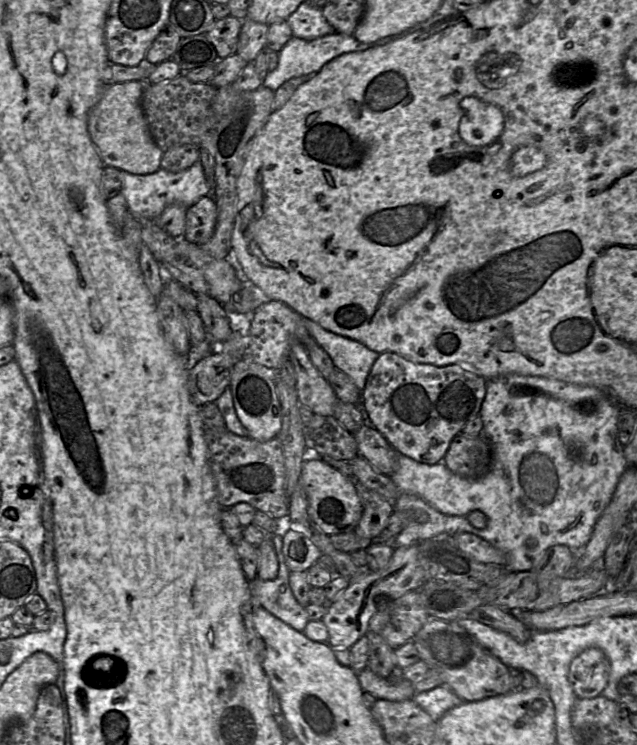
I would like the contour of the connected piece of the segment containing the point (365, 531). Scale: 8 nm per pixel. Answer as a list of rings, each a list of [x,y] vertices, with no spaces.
[[[356,483],[356,491],[362,504],[362,515],[354,532],[366,537],[379,536],[387,525],[394,507],[376,491]]]

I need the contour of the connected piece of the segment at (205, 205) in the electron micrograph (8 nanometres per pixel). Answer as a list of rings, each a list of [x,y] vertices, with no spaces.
[[[212,195],[202,197],[188,207],[183,238],[202,245],[212,237],[217,222],[217,206]]]

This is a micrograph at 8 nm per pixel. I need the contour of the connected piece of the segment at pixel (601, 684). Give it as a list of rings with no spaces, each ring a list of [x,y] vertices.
[[[591,647],[577,655],[570,664],[569,682],[578,698],[601,695],[608,684],[611,665],[600,648]]]

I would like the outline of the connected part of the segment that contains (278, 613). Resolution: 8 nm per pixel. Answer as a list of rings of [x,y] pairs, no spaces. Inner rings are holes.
[[[282,530],[271,536],[278,559],[278,575],[273,580],[261,580],[256,577],[249,581],[250,594],[256,606],[262,606],[295,630],[304,633],[310,620],[305,608],[294,597],[289,584],[290,570],[282,552]]]

